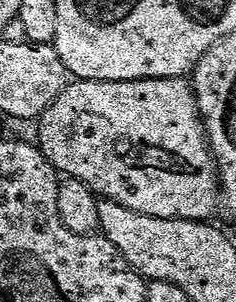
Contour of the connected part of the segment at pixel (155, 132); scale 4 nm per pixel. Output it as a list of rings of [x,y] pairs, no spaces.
[[[76,80],[38,118],[38,125],[37,144],[48,163],[60,174],[85,183],[100,198],[165,221],[207,223],[212,220],[215,208],[220,208],[219,166],[207,142],[192,86],[186,80]]]

